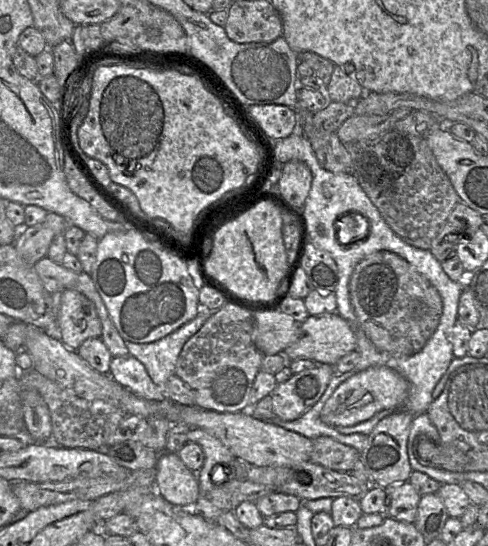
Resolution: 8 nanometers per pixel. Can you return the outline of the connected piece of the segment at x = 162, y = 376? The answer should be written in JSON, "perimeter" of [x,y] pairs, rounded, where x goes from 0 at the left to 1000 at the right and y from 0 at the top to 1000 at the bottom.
{"perimeter":[[[412,562],[395,586],[346,614],[311,628],[256,625],[256,632],[264,648],[295,668],[309,696],[334,714],[344,694],[359,687],[361,665],[375,634],[432,577],[432,568]]]}

